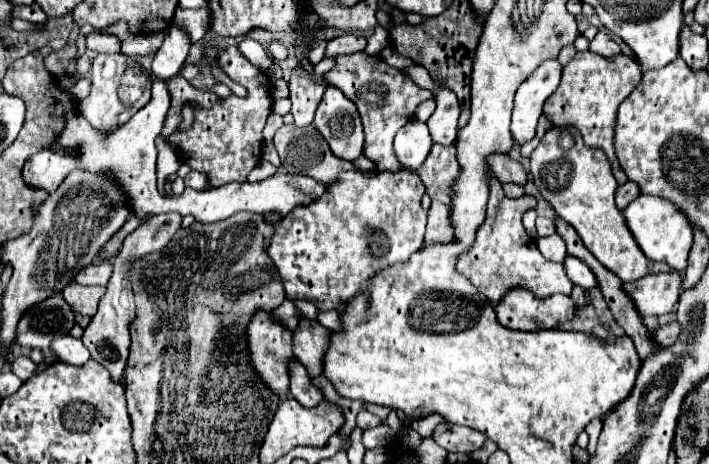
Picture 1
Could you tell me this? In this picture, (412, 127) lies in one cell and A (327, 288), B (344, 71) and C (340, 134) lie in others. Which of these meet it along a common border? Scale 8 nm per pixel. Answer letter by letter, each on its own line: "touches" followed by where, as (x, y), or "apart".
A: touches (408, 169)
B: touches (393, 140)
C: apart

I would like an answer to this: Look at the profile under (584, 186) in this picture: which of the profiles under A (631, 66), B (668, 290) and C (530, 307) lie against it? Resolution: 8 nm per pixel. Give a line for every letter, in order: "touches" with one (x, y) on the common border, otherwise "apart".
A: touches (599, 149)
B: touches (648, 275)
C: apart

